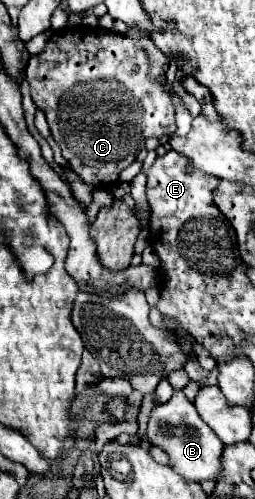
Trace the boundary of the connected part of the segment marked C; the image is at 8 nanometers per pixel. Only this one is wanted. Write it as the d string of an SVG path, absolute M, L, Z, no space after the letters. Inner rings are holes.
M74 26L74 28L62 28L62 30L56 30L52 32L52 36L48 38L44 50L38 54L38 56L30 56L28 60L28 66L26 66L26 74L28 74L28 82L30 82L30 88L32 88L32 100L34 104L44 110L46 114L46 120L48 120L48 126L50 126L50 132L52 132L52 138L56 140L56 144L62 148L62 156L70 162L72 170L92 188L108 188L110 184L116 184L118 182L118 176L120 172L130 166L134 160L136 160L136 154L144 148L144 140L150 138L150 136L168 136L168 134L174 134L176 132L176 122L174 122L174 104L170 100L170 96L166 94L164 86L158 84L158 82L152 82L148 78L148 70L150 70L150 64L148 64L148 58L146 54L136 46L136 40L130 40L122 34L116 34L112 30L92 30L90 26Z

